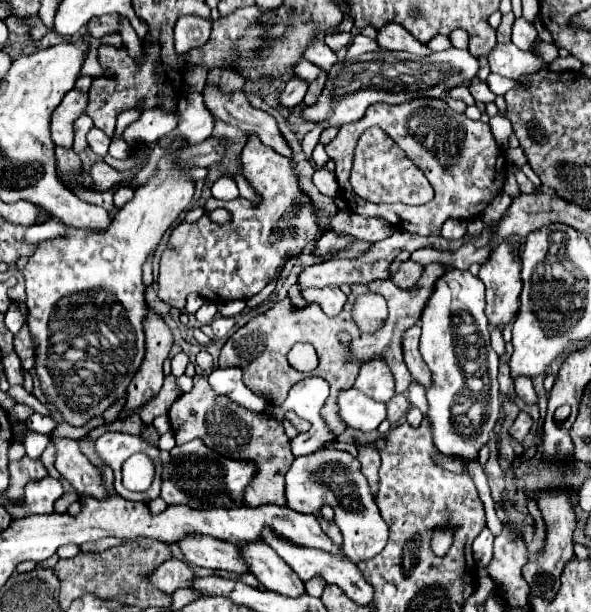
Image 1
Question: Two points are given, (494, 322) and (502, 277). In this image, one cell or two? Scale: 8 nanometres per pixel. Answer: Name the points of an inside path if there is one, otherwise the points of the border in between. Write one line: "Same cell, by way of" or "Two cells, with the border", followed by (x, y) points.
Same cell, by way of (510, 292)

